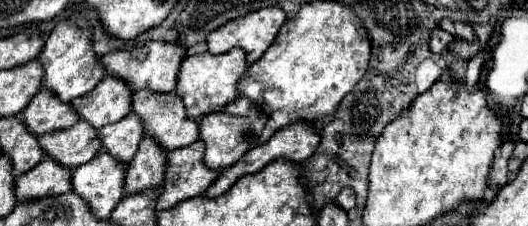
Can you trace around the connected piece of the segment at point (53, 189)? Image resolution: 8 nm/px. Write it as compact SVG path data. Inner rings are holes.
M44 157L34 169L16 177L16 197L18 201L42 199L60 195L72 189L72 169Z

